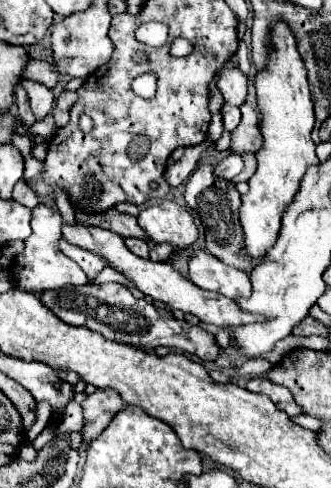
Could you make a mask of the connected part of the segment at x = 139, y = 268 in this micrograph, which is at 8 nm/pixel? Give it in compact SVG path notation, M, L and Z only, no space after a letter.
M65 224L63 226L63 238L67 242L79 246L79 248L85 248L85 250L89 248L91 252L101 254L117 272L121 272L129 280L133 280L137 290L141 290L145 296L151 296L153 300L167 302L171 308L181 310L185 314L193 314L193 316L197 316L201 322L205 322L209 326L229 328L229 326L239 326L239 324L249 324L249 322L263 320L263 316L241 312L239 306L235 304L235 300L225 298L223 294L215 294L215 292L209 292L209 290L203 290L203 288L195 286L191 280L183 278L169 262L151 262L151 260L135 256L133 252L127 250L123 238L119 234L115 234L115 232L109 232L109 230L103 230L103 228L95 228L95 226L87 228L87 226L81 226L81 224L75 224L75 226Z

